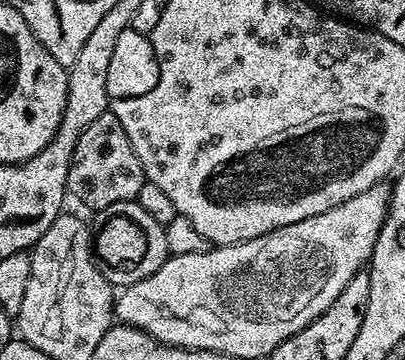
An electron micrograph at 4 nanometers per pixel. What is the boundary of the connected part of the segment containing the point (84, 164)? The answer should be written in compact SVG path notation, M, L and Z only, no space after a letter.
M105 110L76 140L76 152L68 168L66 189L71 199L83 202L90 212L108 208L117 202L133 202L140 188L146 182L146 173L142 170L136 152L132 152L132 140L124 132L124 124L109 110Z

